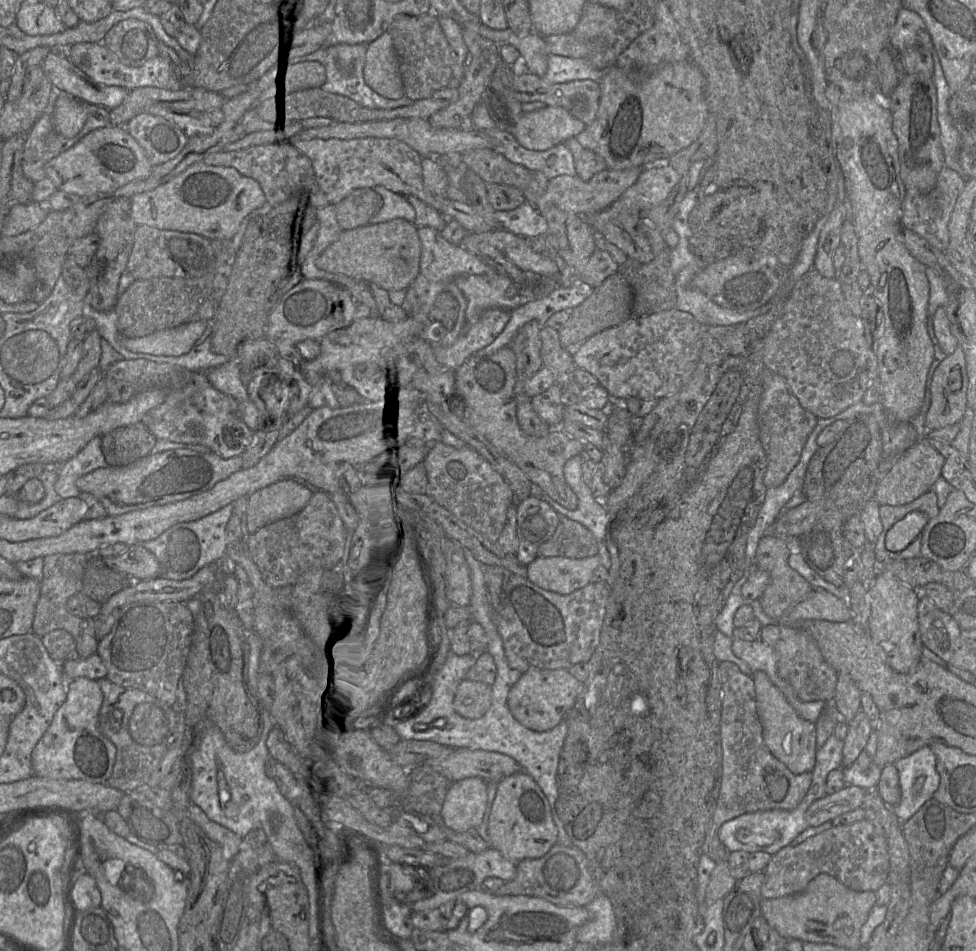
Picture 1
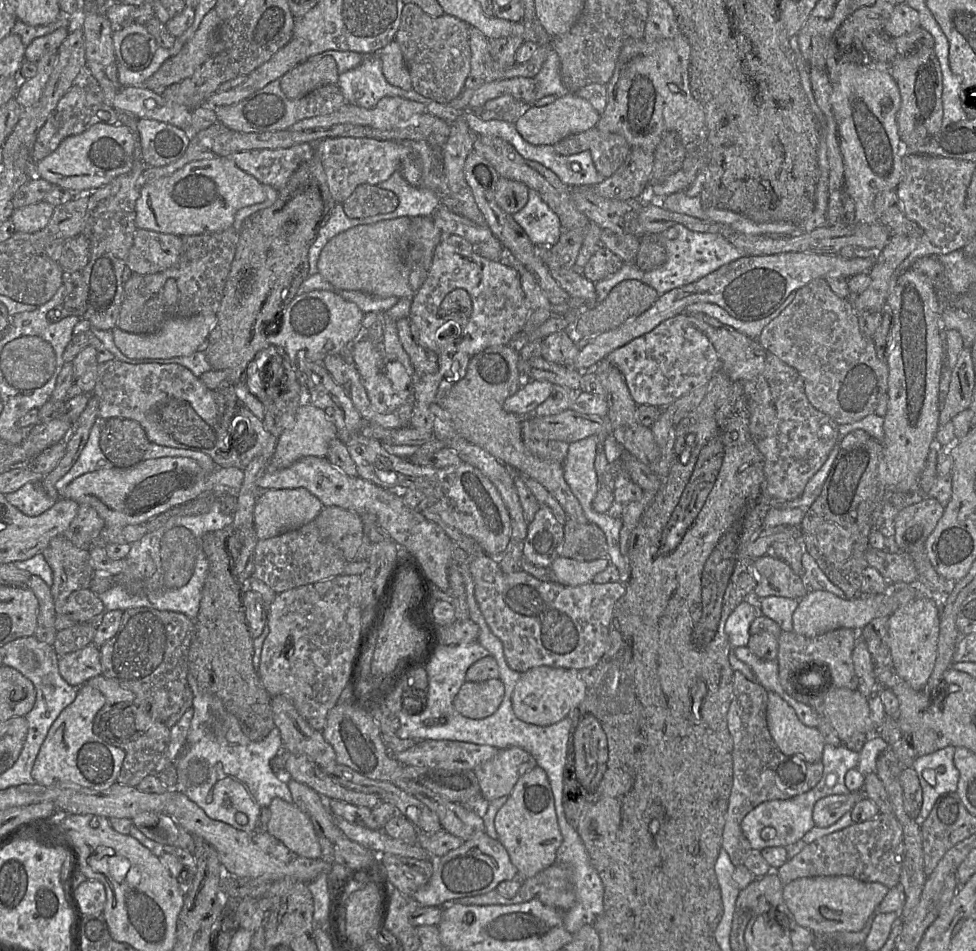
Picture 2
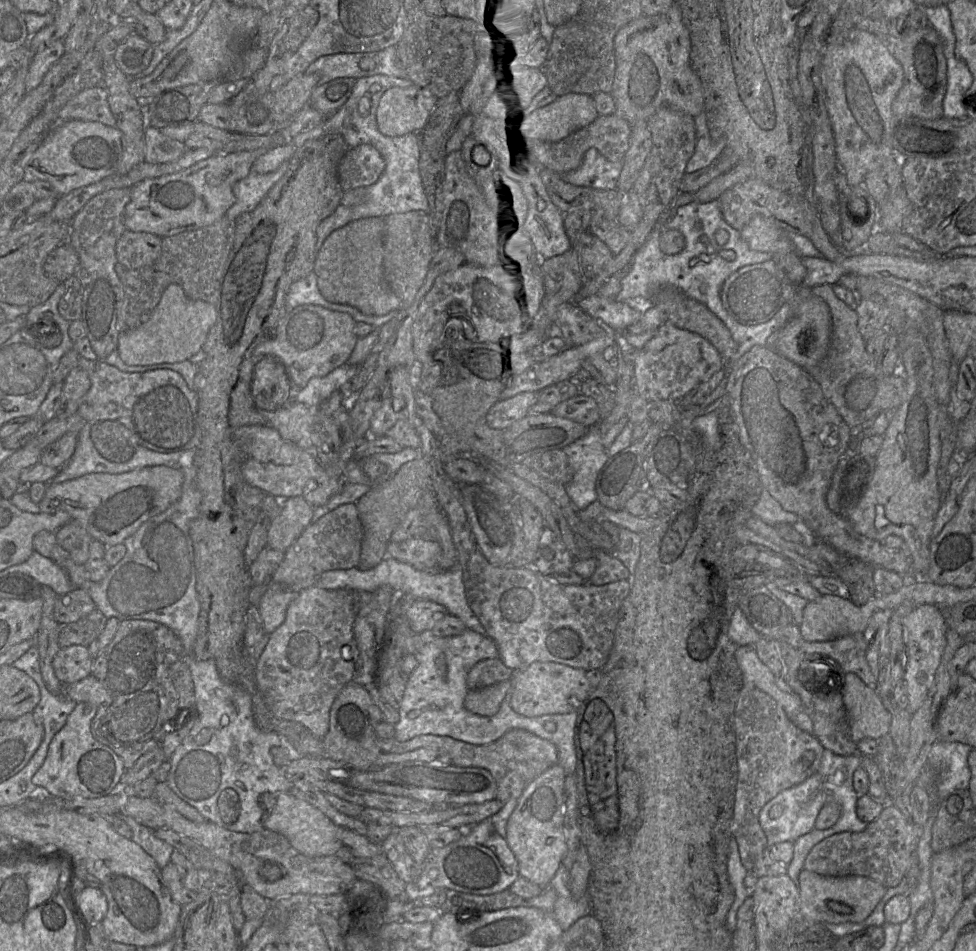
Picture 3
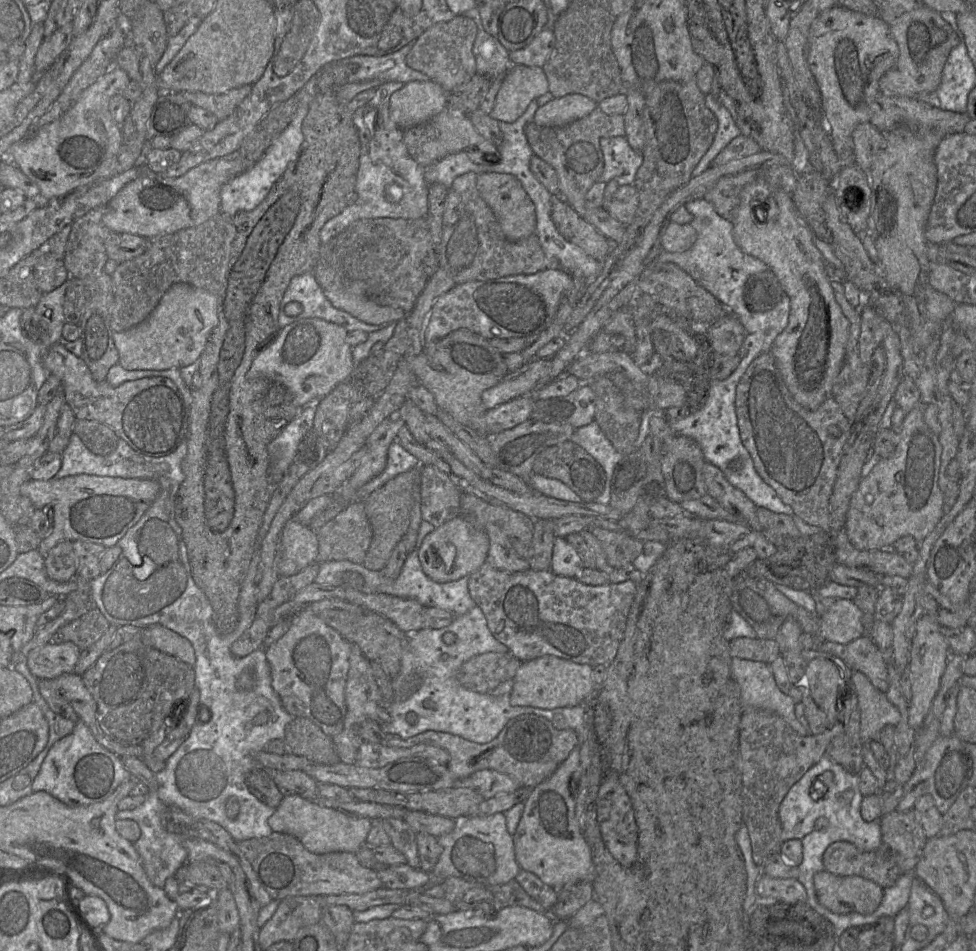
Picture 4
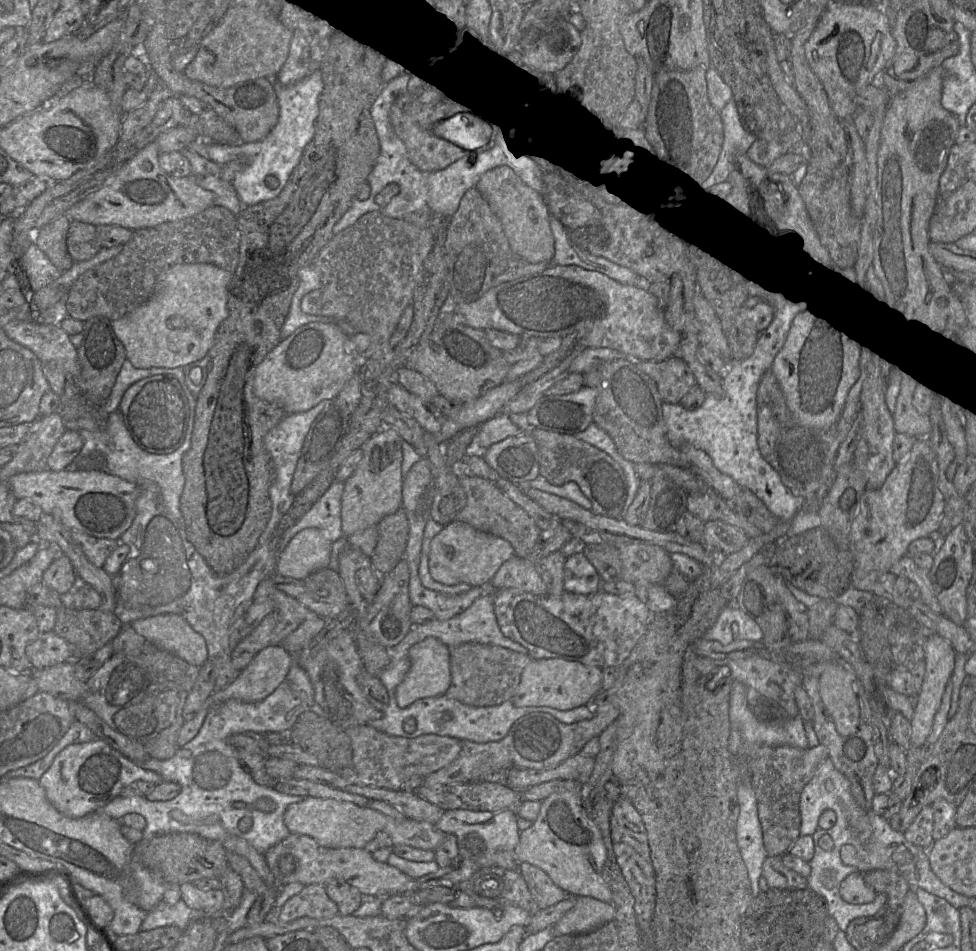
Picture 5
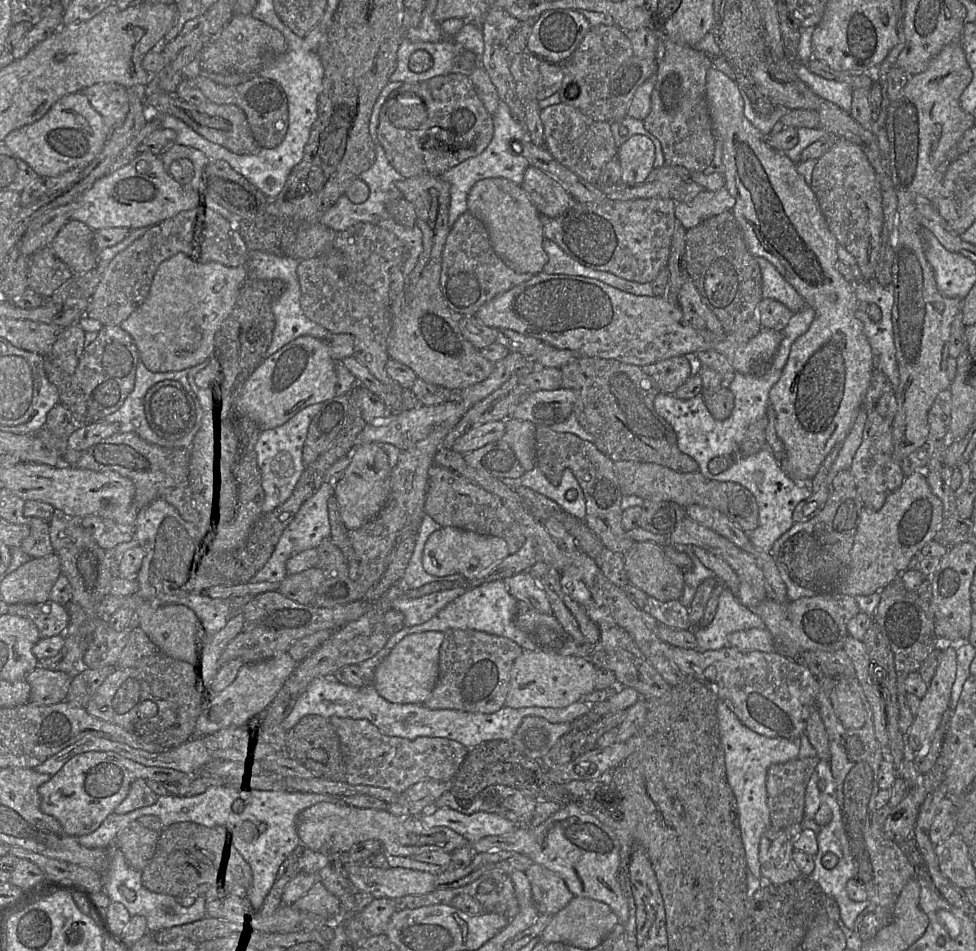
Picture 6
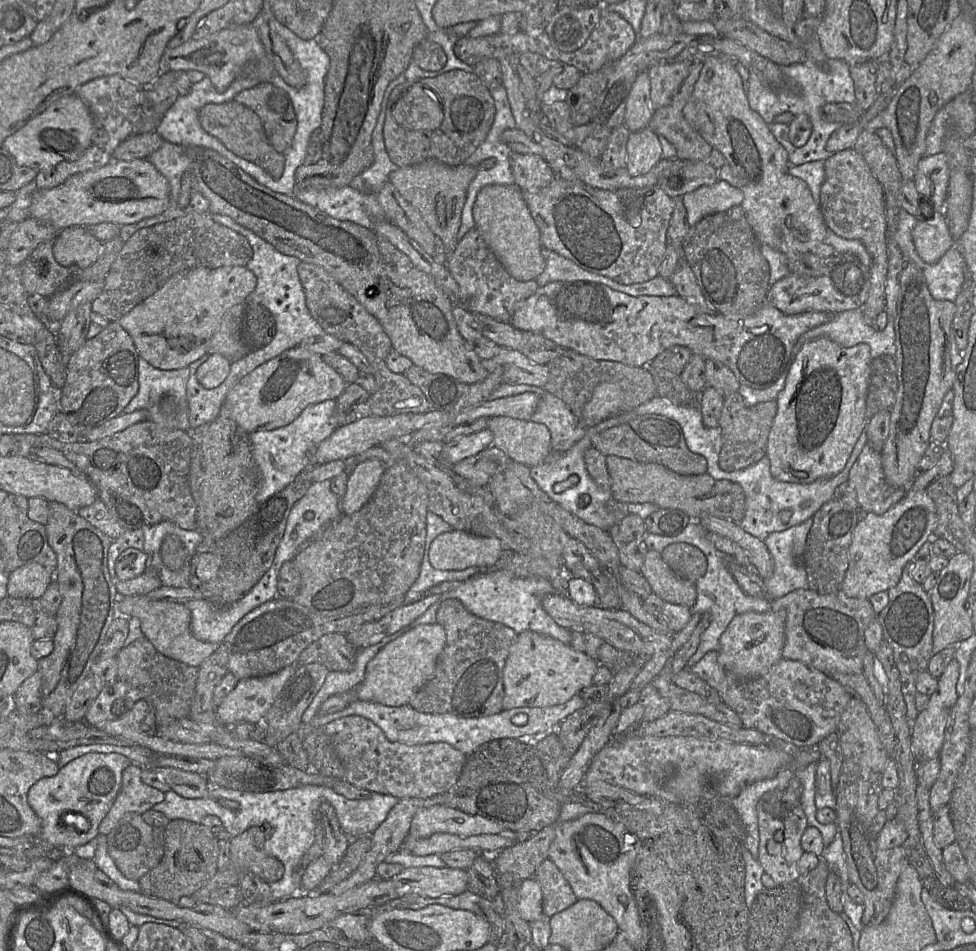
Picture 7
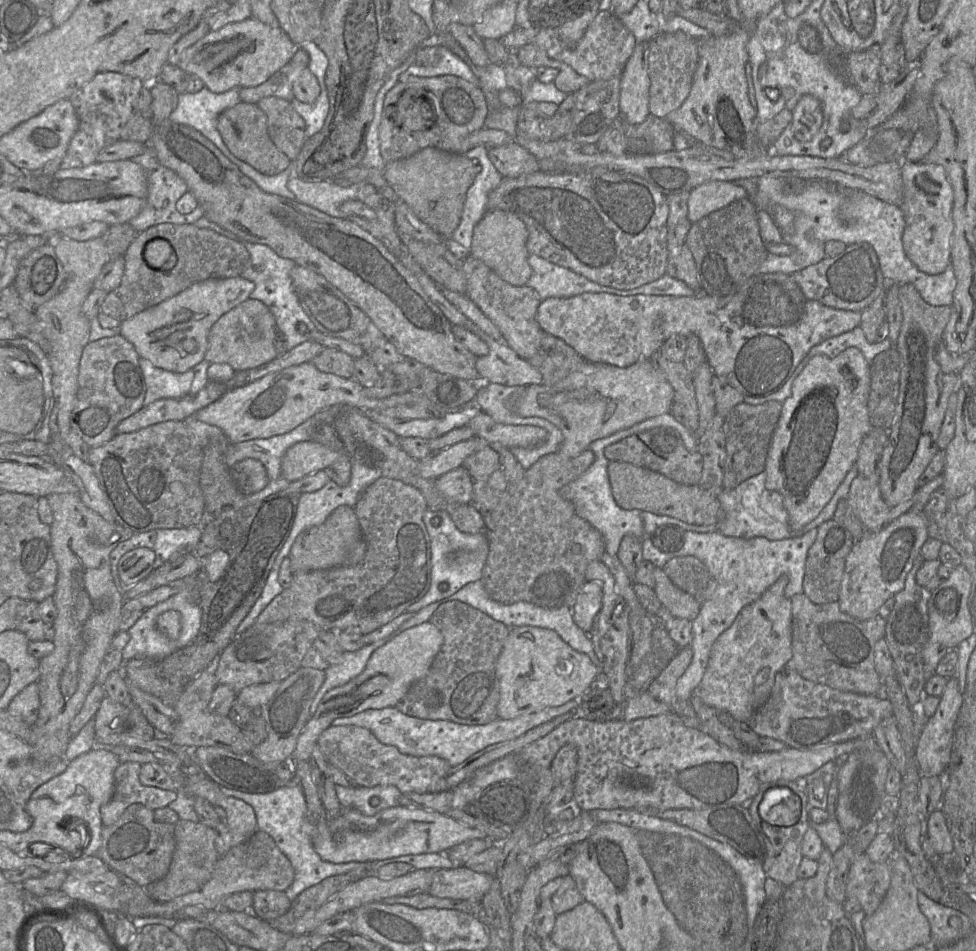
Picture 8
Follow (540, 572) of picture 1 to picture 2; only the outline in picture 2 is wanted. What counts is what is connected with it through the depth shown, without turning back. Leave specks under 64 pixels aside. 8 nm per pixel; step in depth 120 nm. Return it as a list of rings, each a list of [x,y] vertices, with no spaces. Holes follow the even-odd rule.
[[[557,557],[549,566],[555,582],[565,586],[579,586],[593,582],[593,578],[609,565],[608,558],[578,561]]]

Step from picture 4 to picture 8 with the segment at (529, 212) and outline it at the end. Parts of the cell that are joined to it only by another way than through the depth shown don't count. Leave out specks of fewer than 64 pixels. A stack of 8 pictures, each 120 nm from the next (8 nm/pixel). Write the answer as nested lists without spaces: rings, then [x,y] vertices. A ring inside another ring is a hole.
[[[489,210],[474,228],[471,255],[509,284],[523,286],[532,275],[532,268],[528,263],[527,238],[527,227],[517,215],[503,210]]]

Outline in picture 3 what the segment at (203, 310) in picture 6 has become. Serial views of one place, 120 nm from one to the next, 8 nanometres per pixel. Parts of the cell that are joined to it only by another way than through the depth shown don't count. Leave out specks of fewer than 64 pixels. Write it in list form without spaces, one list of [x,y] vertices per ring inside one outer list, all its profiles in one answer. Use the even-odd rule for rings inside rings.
[[[170,284],[145,323],[119,334],[117,351],[122,361],[129,366],[183,362],[202,349],[216,320],[217,309],[213,304],[190,299],[180,285]]]

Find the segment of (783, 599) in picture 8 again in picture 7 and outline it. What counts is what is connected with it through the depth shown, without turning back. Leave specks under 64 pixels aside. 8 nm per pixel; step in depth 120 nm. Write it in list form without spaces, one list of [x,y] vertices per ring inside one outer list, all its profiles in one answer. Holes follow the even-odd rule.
[[[784,610],[777,612],[746,612],[736,615],[721,634],[718,645],[718,661],[734,678],[750,679],[764,674],[782,658],[785,643]]]

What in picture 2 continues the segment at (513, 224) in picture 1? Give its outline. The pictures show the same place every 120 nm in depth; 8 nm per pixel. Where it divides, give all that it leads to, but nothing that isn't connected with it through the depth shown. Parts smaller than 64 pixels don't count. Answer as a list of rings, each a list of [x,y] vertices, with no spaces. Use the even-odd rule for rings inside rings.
[[[533,189],[528,191],[527,204],[512,215],[535,246],[554,246],[560,239],[562,227],[557,214]]]

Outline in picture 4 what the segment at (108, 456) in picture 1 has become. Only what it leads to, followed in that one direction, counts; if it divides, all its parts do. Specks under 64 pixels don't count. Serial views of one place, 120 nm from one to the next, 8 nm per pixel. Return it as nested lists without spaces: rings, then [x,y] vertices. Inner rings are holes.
[[[76,419],[73,433],[77,434],[92,452],[102,456],[114,452],[121,440],[110,426],[96,420]]]

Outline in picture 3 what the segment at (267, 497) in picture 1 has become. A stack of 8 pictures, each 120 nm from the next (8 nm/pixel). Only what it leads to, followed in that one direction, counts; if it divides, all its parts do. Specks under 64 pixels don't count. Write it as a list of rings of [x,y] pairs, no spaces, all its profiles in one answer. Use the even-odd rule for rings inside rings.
[[[303,497],[282,500],[280,514],[272,519],[267,533],[267,546],[286,551],[311,523],[314,507]]]

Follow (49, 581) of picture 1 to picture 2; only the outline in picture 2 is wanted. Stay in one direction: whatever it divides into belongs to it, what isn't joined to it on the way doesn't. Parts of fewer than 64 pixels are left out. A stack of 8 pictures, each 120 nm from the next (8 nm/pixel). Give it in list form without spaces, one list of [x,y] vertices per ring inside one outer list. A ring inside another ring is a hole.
[[[65,536],[54,537],[42,551],[53,574],[50,586],[55,606],[55,628],[60,631],[77,624],[64,614],[68,597],[79,589],[87,589],[95,572],[88,548],[75,546]]]

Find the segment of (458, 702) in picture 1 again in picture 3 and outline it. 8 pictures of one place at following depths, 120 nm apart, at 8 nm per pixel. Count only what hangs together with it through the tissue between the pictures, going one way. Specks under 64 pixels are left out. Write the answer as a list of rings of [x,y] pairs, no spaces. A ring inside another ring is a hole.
[[[506,680],[479,689],[469,689],[464,699],[464,707],[479,716],[493,716],[499,711],[511,686],[511,681]]]

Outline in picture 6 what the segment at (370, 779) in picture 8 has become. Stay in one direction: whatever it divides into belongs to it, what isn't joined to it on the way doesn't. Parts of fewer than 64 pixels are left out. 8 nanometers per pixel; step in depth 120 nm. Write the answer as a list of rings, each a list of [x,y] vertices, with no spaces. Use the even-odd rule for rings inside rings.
[[[330,717],[335,727],[346,764],[346,782],[389,789],[398,794],[422,779],[449,781],[463,763],[468,749],[446,738],[418,737],[408,740],[385,736],[366,719]]]

